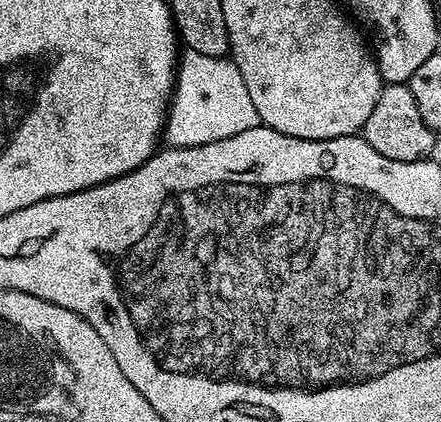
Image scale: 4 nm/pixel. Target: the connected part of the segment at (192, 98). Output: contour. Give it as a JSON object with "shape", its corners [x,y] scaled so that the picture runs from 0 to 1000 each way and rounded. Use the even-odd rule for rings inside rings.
{"shape":[[[415,118],[410,123],[395,220],[385,237],[385,258],[376,275],[372,329],[390,348],[451,348],[490,334],[508,334],[517,325],[535,325],[535,315],[553,315],[562,306],[587,299],[580,249],[571,249],[571,230],[562,230],[562,209],[553,201],[553,182],[544,182],[544,164],[512,135],[463,135],[463,126]]]}

